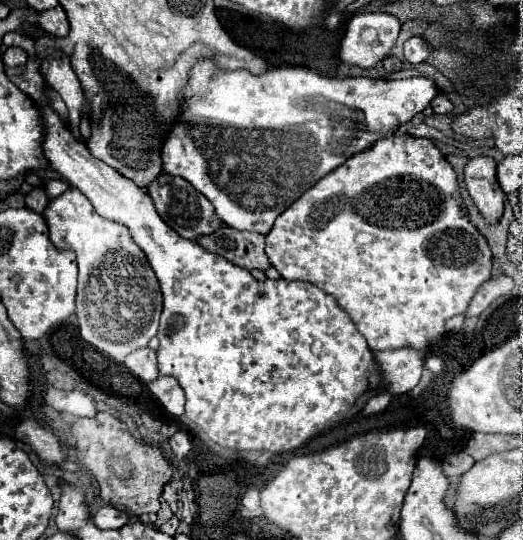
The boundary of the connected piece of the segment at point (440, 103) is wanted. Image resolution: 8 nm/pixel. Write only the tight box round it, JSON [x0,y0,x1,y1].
[431,94,453,114]

